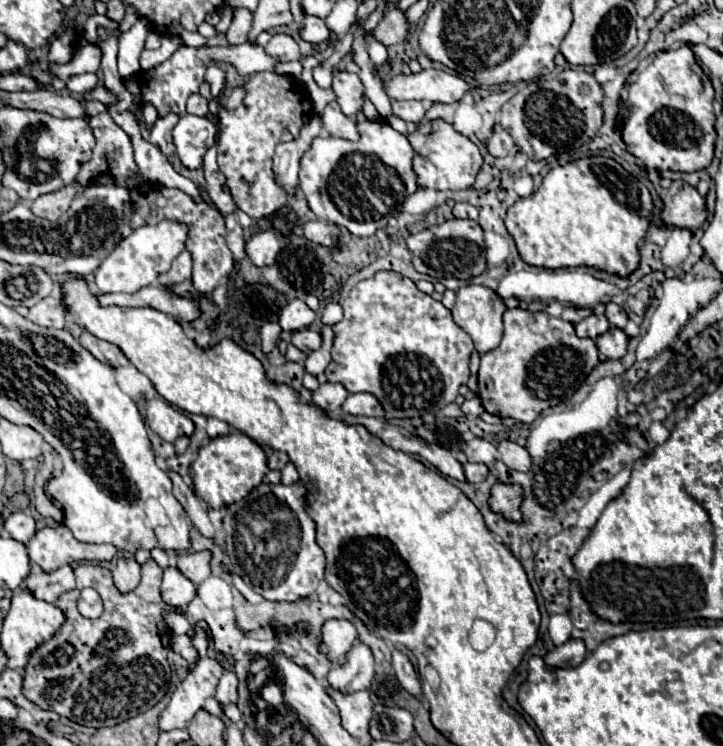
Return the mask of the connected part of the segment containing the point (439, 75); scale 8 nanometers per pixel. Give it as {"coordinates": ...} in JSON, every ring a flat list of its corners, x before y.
{"coordinates":[[439,69,397,75,387,83,387,95,393,99,419,99,431,103,453,103,467,91,469,85,461,77]]}

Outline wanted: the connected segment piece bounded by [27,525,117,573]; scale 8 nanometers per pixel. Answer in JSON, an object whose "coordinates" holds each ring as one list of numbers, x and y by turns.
{"coordinates":[[65,525,57,529,45,527,37,531,27,549,30,560,37,563,45,573,53,573,69,563,111,561,117,555,117,549,113,545,77,541]]}

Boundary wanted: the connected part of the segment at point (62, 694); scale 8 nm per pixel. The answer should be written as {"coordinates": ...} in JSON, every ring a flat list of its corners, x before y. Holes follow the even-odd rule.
{"coordinates":[[151,559,143,565,141,573,143,573,141,583,131,593,121,595,117,587,113,585,109,569,97,567,97,565,85,565,85,563,75,567,77,587,73,591,63,593,55,603,63,611,65,623,61,625,61,629,57,631,53,639,49,639,47,643,43,643,41,647,33,651,25,667,23,695,29,701,39,705,41,709,55,711,85,727,111,727,111,725,117,725,129,717,135,717,147,711,149,707,153,707,155,703,163,699,171,683,171,665,167,661,167,653,171,651,171,635,169,635,167,623,161,617,161,611,171,609,171,607,165,605,159,595,163,569],[83,587,99,589,99,595,103,599,105,611,95,621,81,617,77,611,75,603]]}

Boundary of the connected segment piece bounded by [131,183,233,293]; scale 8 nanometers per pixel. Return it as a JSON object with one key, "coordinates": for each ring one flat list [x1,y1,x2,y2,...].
{"coordinates":[[139,183,131,189,131,227,147,225,147,221,177,221,187,225,189,235,185,241,185,249,193,257,193,285,197,291,211,293,219,279,227,277,233,269,233,253,225,243,225,219,215,207,207,205,205,201,197,203,181,189,167,189,157,183]]}

